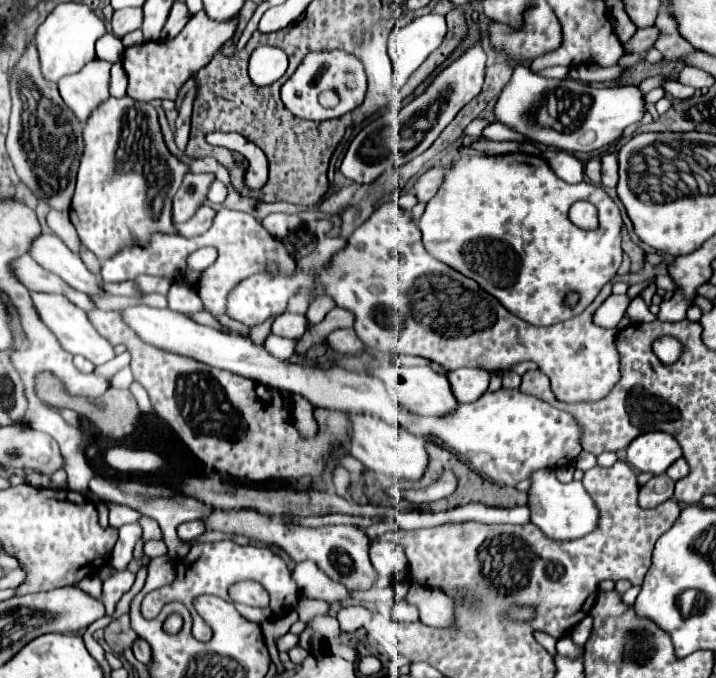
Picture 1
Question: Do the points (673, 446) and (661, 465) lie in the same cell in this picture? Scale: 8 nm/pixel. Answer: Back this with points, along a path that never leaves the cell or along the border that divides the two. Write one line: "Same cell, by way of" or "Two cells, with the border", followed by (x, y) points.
Same cell, by way of (660, 448)

